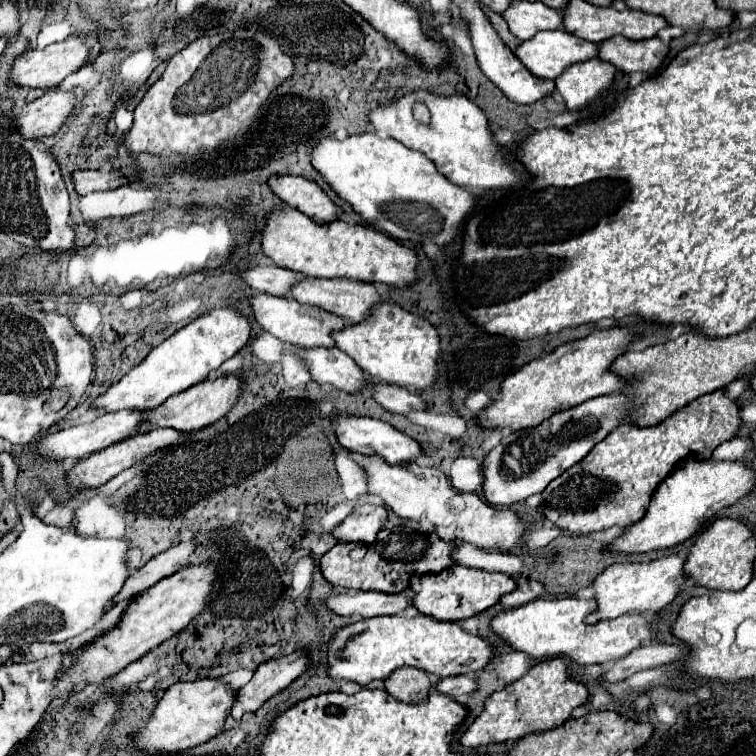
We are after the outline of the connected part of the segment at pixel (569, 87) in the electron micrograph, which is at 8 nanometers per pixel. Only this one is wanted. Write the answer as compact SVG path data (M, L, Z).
M591 59L567 67L555 79L555 89L563 95L569 111L581 111L601 99L615 81L617 69L601 59Z

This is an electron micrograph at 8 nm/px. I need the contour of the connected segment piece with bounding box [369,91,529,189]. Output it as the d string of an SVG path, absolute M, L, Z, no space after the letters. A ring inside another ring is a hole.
M415 91L407 97L393 101L387 107L379 107L369 113L375 131L401 141L405 147L425 153L437 169L455 185L479 187L479 189L511 189L529 181L529 175L511 161L503 145L497 143L485 113L463 95L435 97L427 91ZM423 101L431 113L429 125L419 125L413 117L413 105Z

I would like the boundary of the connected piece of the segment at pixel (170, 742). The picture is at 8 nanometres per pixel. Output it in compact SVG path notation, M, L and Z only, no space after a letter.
M219 677L197 679L191 683L175 683L165 691L149 723L141 729L141 733L133 737L133 741L145 753L177 753L207 743L225 731L225 725L229 721L229 707L233 707L235 699L237 691L233 691Z

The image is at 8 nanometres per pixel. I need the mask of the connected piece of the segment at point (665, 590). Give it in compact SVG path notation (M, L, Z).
M667 555L649 563L615 563L607 567L595 581L595 599L599 603L599 609L593 617L587 621L599 621L599 619L615 619L623 613L647 613L647 611L661 611L667 603L671 603L677 595L683 583L689 581L687 573L683 571L685 557L681 555Z

